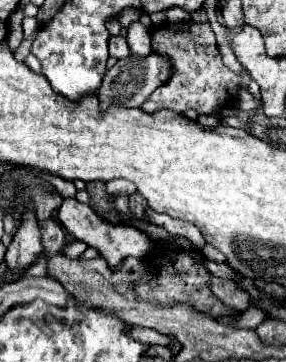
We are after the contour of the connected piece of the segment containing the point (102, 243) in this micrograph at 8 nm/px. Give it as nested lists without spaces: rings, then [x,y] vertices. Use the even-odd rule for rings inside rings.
[[[65,199],[63,205],[59,207],[57,211],[57,219],[61,221],[61,225],[79,241],[87,243],[89,247],[97,249],[99,255],[109,263],[109,269],[115,269],[125,257],[133,255],[137,259],[143,259],[149,249],[151,249],[151,239],[139,231],[137,227],[131,227],[131,225],[121,225],[121,227],[115,227],[115,225],[109,225],[105,221],[101,221],[95,211],[83,203],[79,203],[77,199]]]

